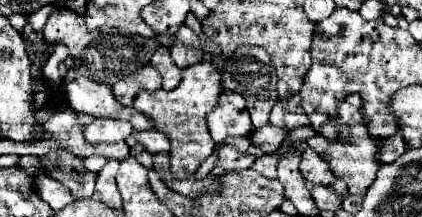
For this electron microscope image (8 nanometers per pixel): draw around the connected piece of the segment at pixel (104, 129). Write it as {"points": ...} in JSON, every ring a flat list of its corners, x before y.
{"points":[[95,118,91,124,85,126,85,140,89,144,119,142,119,140,125,140,131,132,133,132,133,128,131,128,131,124,127,124,127,120]]}

